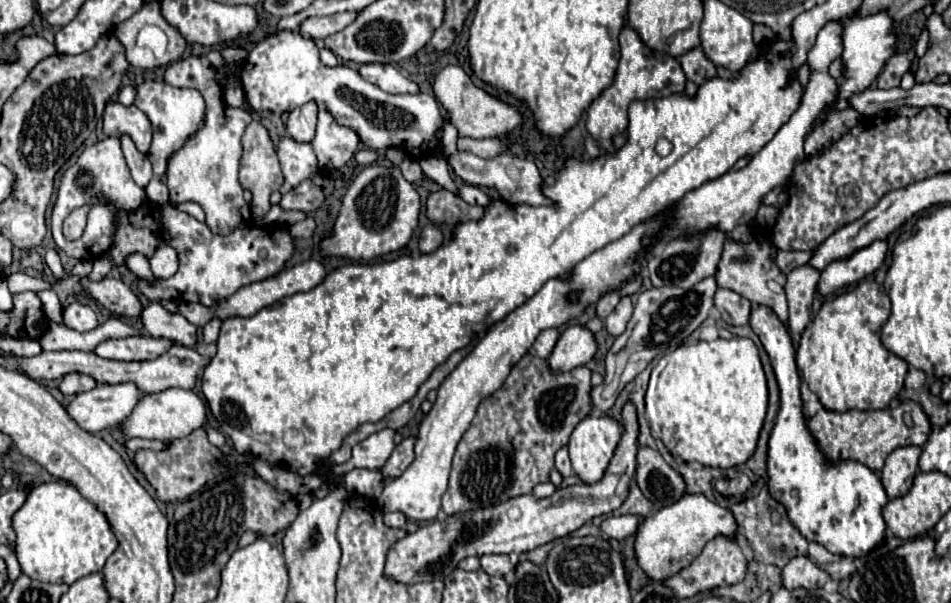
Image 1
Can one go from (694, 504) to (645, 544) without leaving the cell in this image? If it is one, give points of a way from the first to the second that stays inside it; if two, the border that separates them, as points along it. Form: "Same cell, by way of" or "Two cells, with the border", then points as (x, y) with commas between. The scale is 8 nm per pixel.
Same cell, by way of (661, 535)

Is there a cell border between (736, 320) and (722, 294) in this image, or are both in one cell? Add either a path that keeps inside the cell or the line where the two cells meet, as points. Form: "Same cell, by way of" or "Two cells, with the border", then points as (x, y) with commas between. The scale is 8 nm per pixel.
Same cell, by way of (736, 319)

